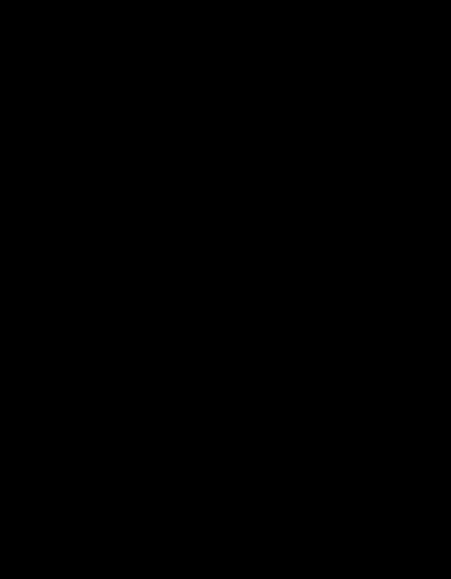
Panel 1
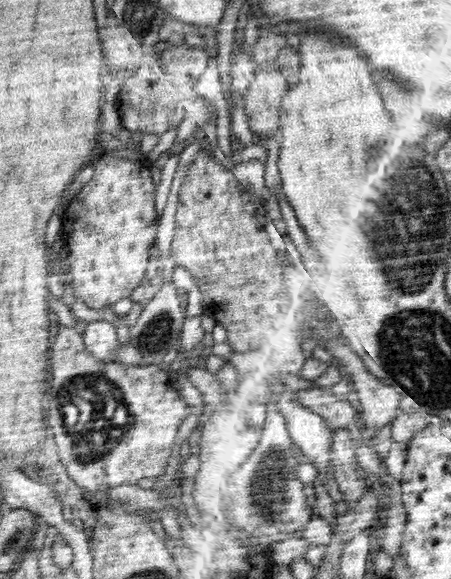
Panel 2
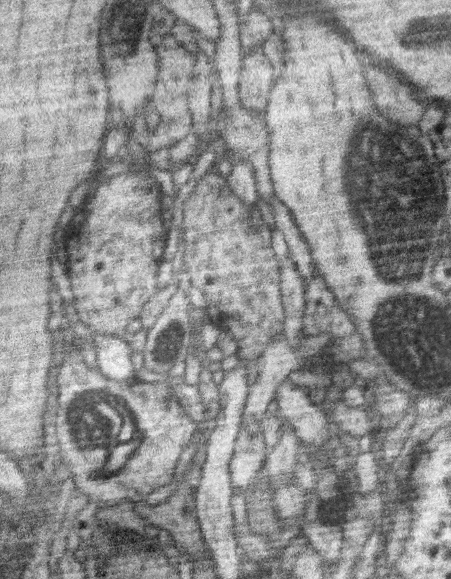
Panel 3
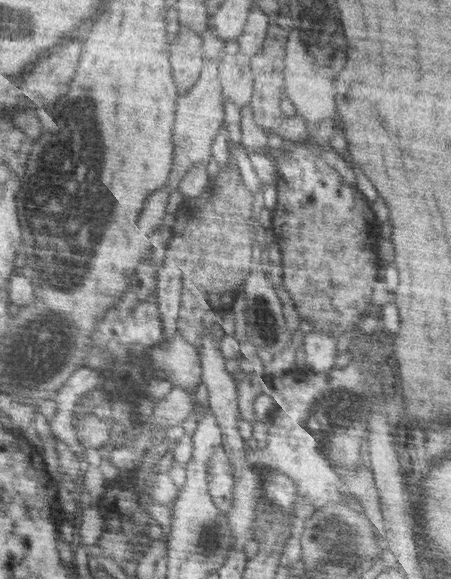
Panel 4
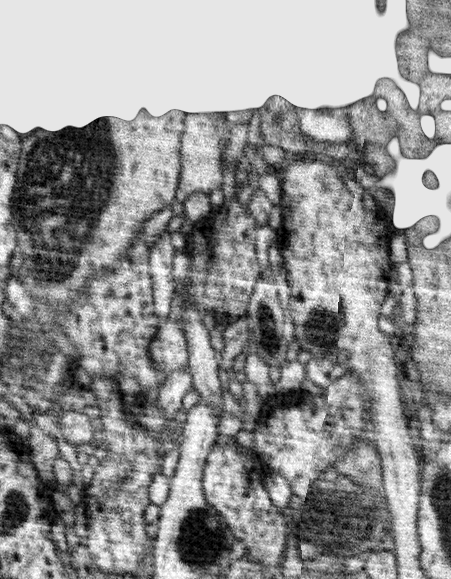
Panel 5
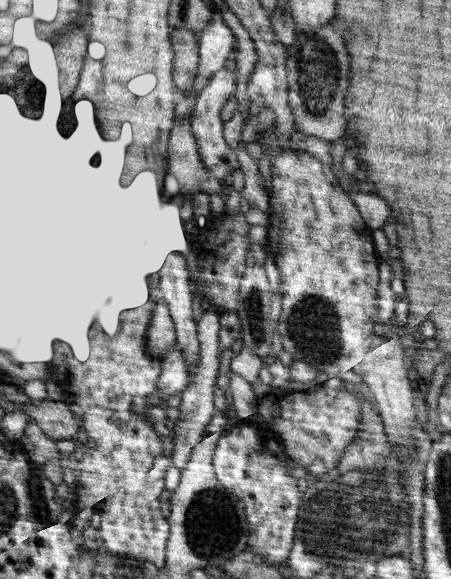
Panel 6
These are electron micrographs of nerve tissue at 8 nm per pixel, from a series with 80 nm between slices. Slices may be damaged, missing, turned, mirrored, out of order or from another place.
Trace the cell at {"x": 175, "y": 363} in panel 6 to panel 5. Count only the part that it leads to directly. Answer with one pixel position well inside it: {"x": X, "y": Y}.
{"x": 170, "y": 396}

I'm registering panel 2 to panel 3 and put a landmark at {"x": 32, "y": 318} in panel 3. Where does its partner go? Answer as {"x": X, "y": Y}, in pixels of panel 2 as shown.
{"x": 26, "y": 302}

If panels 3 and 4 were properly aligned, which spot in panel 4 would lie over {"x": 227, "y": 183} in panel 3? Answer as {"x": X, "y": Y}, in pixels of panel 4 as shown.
{"x": 214, "y": 173}

